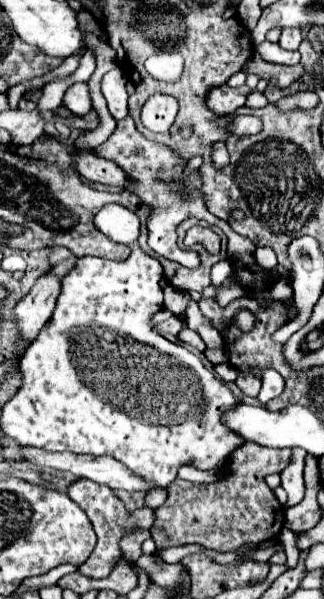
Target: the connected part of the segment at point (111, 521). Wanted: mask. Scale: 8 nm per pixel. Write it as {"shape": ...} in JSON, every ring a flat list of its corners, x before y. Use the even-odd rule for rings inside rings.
{"shape":[[77,479,69,485,67,495,87,513,87,517,91,519,93,529,97,533,97,547,91,553,91,559,87,559,83,565,77,567,77,571,87,575,87,577,103,579,105,575,109,575,109,571,113,569,113,563,117,563,117,559,123,559,123,553,121,553,121,547,119,547,121,539,135,533,137,529,149,531,153,527,155,511,151,507,141,507,141,509,135,509,133,513,129,513,125,503,115,495,115,491,111,487,103,487,99,483,89,481,89,479]]}

